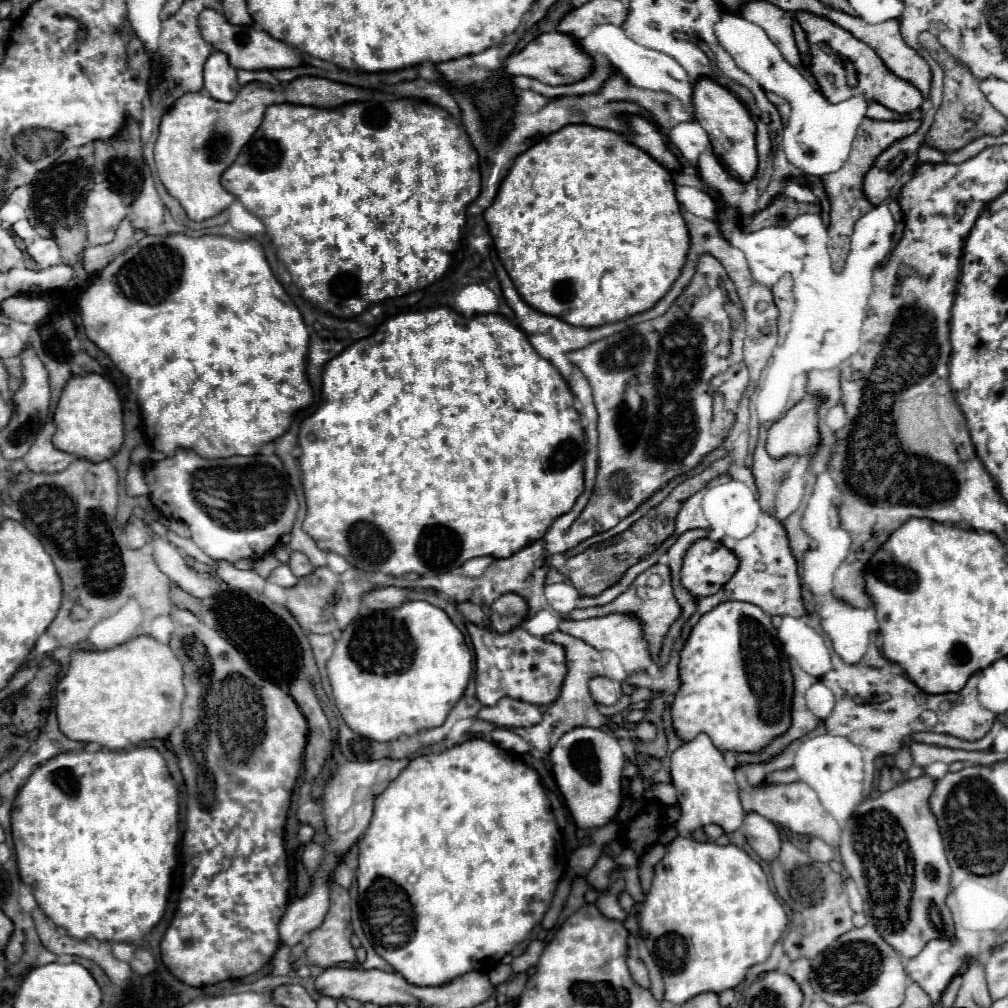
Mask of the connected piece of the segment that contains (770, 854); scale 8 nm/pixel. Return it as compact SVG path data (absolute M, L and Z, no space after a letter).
M748 813L740 831L746 835L750 847L758 853L760 859L766 863L776 861L780 853L780 835L774 823L756 813Z

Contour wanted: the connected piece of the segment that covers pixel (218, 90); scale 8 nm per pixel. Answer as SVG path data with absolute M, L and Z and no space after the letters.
M214 51L204 63L204 89L218 101L234 101L240 89L236 69L220 51Z

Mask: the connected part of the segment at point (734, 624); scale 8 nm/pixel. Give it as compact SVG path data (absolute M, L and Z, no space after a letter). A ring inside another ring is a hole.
M724 601L720 605L716 605L712 611L708 611L706 615L700 617L700 621L692 627L682 651L680 651L680 663L678 663L678 673L680 673L680 687L674 695L674 701L670 705L670 713L672 713L672 727L674 733L680 741L692 741L698 733L706 733L712 743L716 745L716 749L720 749L722 753L760 753L774 737L782 735L788 731L790 723L792 723L792 695L794 695L794 685L792 685L792 673L788 669L786 657L782 657L782 651L778 647L778 637L776 637L776 629L770 621L770 615L764 613L760 607L752 605L752 603L742 603L742 601Z

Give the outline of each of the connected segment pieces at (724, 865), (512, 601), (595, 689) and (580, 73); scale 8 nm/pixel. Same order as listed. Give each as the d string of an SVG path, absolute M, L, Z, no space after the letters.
M674 837L664 859L656 865L652 887L642 903L640 927L664 979L664 1001L682 1005L700 993L722 993L742 983L746 971L768 959L774 943L782 937L788 917L768 887L762 867L736 845L698 843Z
M506 593L492 603L490 629L498 633L506 633L514 627L520 627L520 623L526 617L528 617L526 601L516 593Z
M594 677L590 681L590 693L592 693L592 699L600 705L614 705L622 695L622 687L618 681L612 681L606 677Z
M552 31L552 33L542 33L534 41L530 41L520 53L514 53L504 59L504 73L510 77L516 75L526 75L532 79L538 79L548 85L566 85L566 83L576 83L582 77L588 75L592 61L590 57L576 45L576 41L564 33Z

